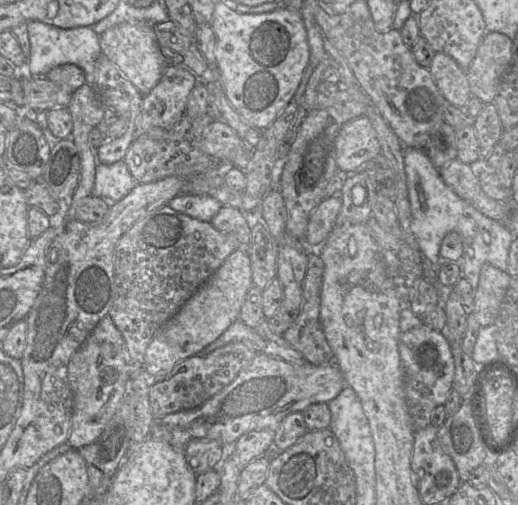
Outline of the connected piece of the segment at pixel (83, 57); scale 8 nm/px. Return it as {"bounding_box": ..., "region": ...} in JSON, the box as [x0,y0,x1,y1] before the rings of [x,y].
{"bounding_box":[18,21,102,86],"region":[[[40,21],[27,22],[30,56],[24,69],[18,69],[22,78],[44,77],[51,69],[63,64],[74,64],[85,74],[86,84],[95,86],[95,64],[102,54],[99,35],[90,27],[61,29]]]}

